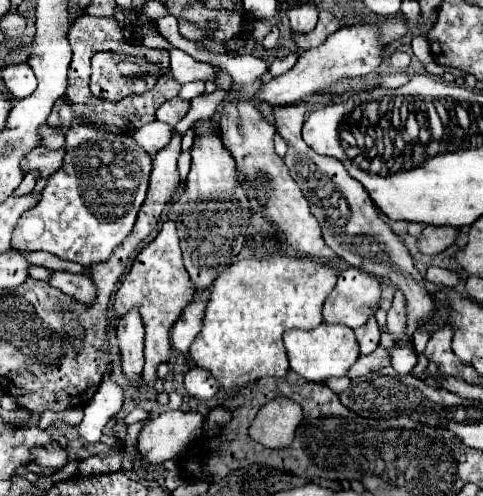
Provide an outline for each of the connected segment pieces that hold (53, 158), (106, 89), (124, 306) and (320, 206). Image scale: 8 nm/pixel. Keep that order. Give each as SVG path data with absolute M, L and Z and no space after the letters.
M41 145L41 147L35 147L33 153L27 155L27 159L23 159L23 167L25 167L25 173L31 169L37 169L41 177L47 177L61 167L63 157L65 157L65 147L49 149Z
M101 51L95 53L91 59L91 91L97 97L105 97L111 101L119 101L129 93L145 93L149 91L157 79L161 77L161 69L157 65L149 65L149 75L147 77L123 77L117 71L117 63L121 59L131 59L139 65L143 65L143 59L139 57L129 57L113 51Z
M165 221L159 235L137 255L131 271L123 279L121 287L115 293L115 311L123 315L133 305L139 307L143 325L145 325L145 367L143 367L143 387L145 391L155 397L155 381L157 381L157 365L167 361L171 355L171 343L169 343L169 329L183 313L185 305L193 301L195 289L187 275L187 269L183 267L181 259L181 247L179 247L179 235L173 221Z
M303 103L275 109L273 115L275 115L275 123L277 123L277 133L281 133L281 137L289 145L289 151L283 157L283 161L289 167L291 177L299 183L301 191L309 199L311 211L323 227L325 243L343 261L347 261L347 265L361 269L365 273L371 273L377 279L389 279L399 291L403 291L403 295L407 299L407 331L413 335L413 331L419 327L419 323L435 311L435 301L433 301L431 293L425 289L423 277L415 269L413 259L411 259L409 251L405 249L403 241L381 219L379 209L373 205L373 201L367 195L367 191L363 189L363 185L357 179L353 179L337 159L319 155L303 141L303 137L301 137L303 115L305 115Z

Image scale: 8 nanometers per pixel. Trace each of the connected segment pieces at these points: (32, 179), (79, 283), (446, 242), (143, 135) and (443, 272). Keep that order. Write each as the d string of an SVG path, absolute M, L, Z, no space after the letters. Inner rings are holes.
M33 171L33 175L31 175L31 173L27 173L27 175L23 177L23 181L21 181L21 185L15 189L15 195L25 195L25 193L33 191L33 189L35 189L37 179L39 179L39 173L35 173L35 171Z
M53 273L51 285L59 287L63 293L73 297L75 301L83 305L93 305L95 303L95 285L89 275L75 275L75 273Z
M427 225L417 237L417 247L421 253L441 253L455 241L457 229L453 227L433 227Z
M153 121L153 123L147 123L141 129L133 131L131 137L137 141L137 145L141 145L141 149L145 149L145 153L151 153L151 157L153 157L159 149L163 149L169 143L171 131L173 131L173 127L169 127L161 121Z
M429 267L427 269L427 281L435 283L435 285L445 285L445 287L453 287L459 283L459 277L447 269L441 269L441 267Z

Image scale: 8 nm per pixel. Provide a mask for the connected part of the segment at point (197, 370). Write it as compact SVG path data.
M193 367L189 373L185 373L183 385L187 393L197 401L209 401L219 391L219 385L211 377L211 373L201 367Z

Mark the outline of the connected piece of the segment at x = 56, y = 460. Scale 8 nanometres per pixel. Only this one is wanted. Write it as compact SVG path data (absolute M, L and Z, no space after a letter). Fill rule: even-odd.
M53 441L53 443L45 445L45 447L37 447L37 449L33 449L33 457L37 459L37 463L39 463L41 467L61 469L61 467L67 463L69 453L67 453L57 441Z

